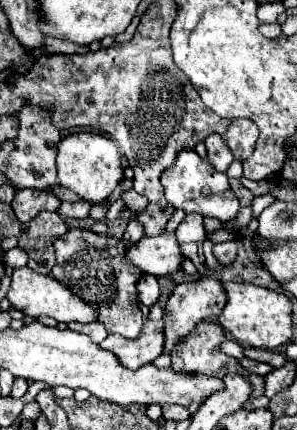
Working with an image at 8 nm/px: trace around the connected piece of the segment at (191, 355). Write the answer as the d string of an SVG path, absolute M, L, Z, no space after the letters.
M208 320L208 322L198 322L198 324L194 326L194 330L192 330L186 338L182 338L182 340L174 346L174 350L170 352L170 356L172 356L172 368L174 368L174 370L182 370L182 372L200 372L200 374L216 376L216 378L224 378L226 374L244 374L244 376L250 378L252 388L254 388L254 392L252 392L250 398L262 396L262 394L264 394L264 378L246 372L246 370L238 364L236 358L230 358L230 356L226 356L224 352L220 352L218 346L220 346L220 342L224 342L224 340L226 340L224 330L222 330L216 322L212 322L212 320Z

